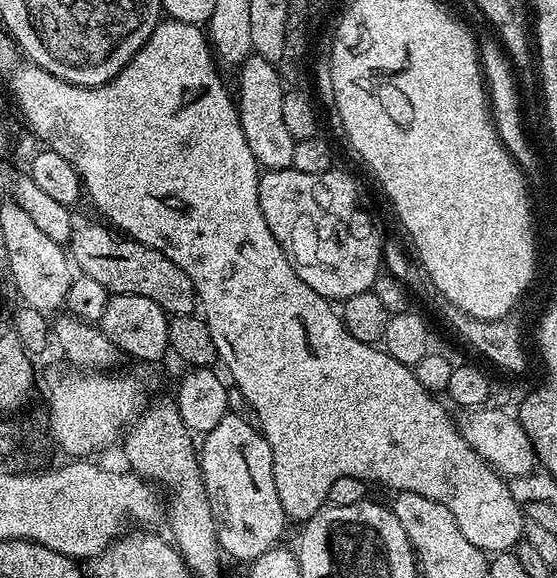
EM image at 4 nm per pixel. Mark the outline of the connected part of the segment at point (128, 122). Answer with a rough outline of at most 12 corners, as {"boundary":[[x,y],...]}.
{"boundary":[[199,26],[42,85],[41,144],[192,279],[291,522],[355,477],[523,540],[435,394],[272,235]]}

